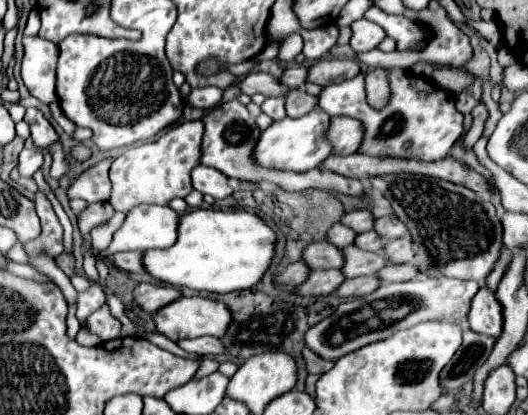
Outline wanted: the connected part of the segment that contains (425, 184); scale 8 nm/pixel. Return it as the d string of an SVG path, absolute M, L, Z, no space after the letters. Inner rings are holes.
M422 174L376 176L376 178L370 178L370 184L376 192L380 192L392 204L394 214L408 226L408 232L416 246L416 266L422 268L426 276L436 276L436 278L452 276L462 280L484 282L486 276L494 270L502 248L502 222L494 204L488 198L464 186L458 186L440 178L432 178L432 176L422 176Z

